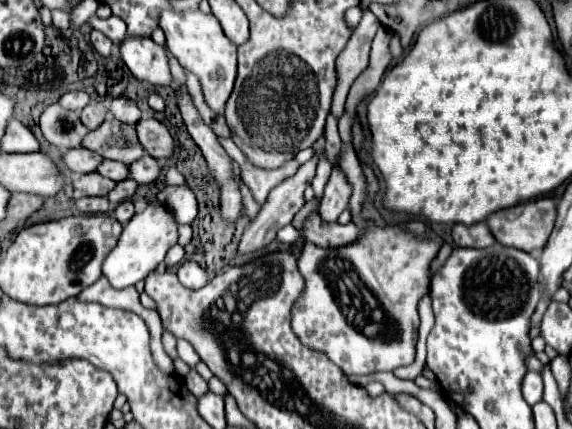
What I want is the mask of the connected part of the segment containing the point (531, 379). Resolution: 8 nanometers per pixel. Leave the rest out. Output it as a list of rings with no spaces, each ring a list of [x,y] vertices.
[[[528,371],[522,379],[522,395],[528,405],[534,405],[542,399],[542,377],[540,373]]]

